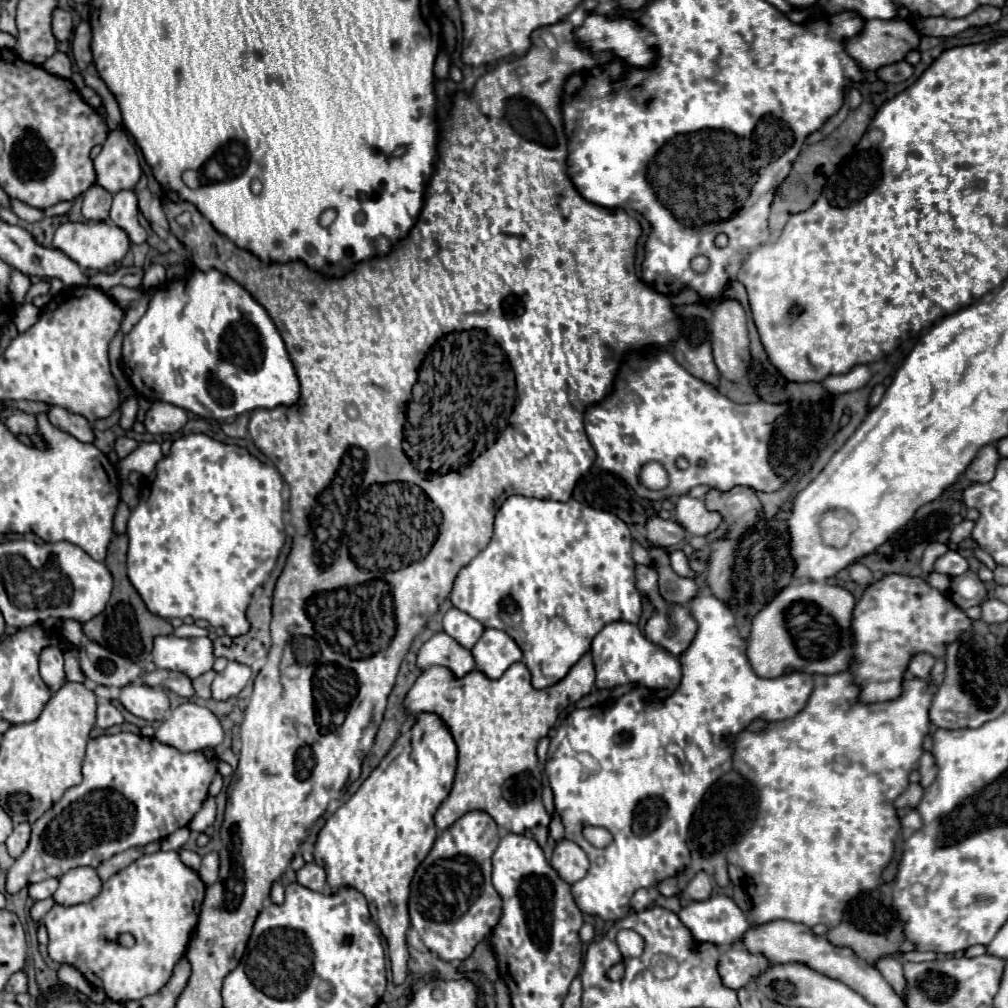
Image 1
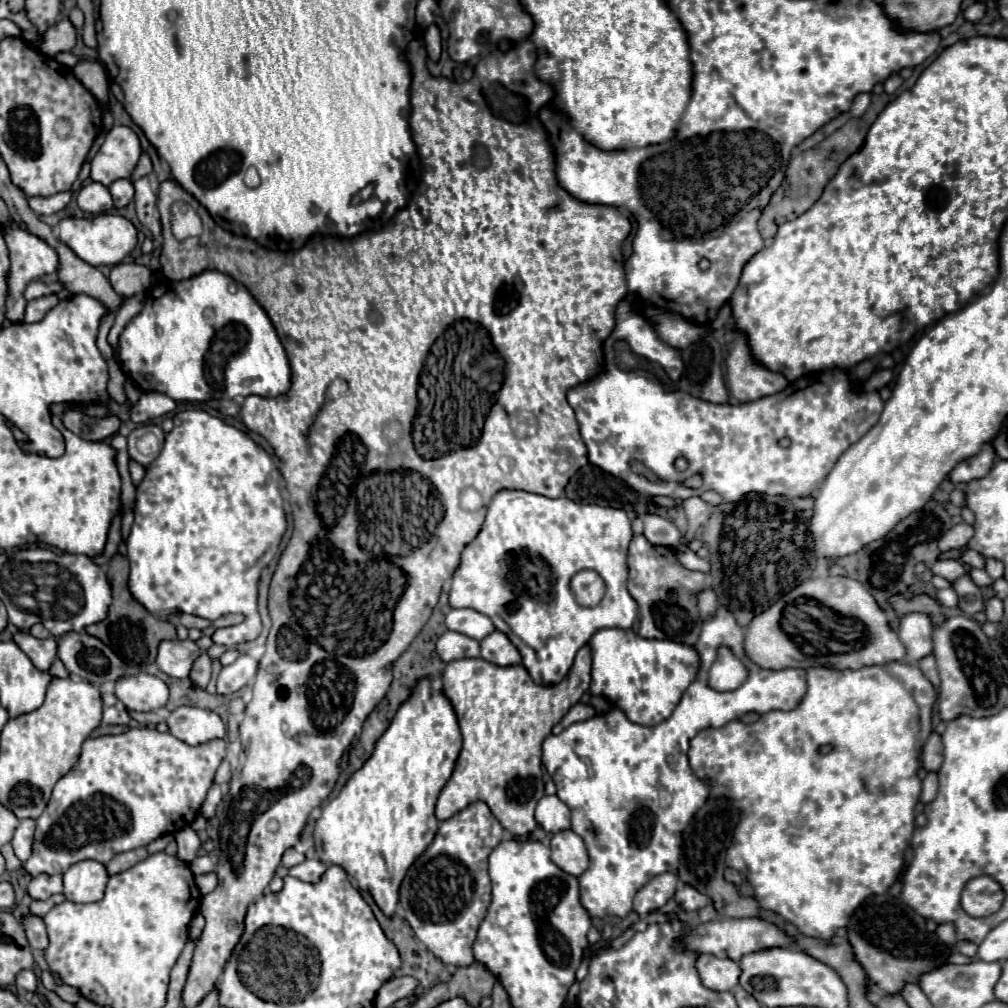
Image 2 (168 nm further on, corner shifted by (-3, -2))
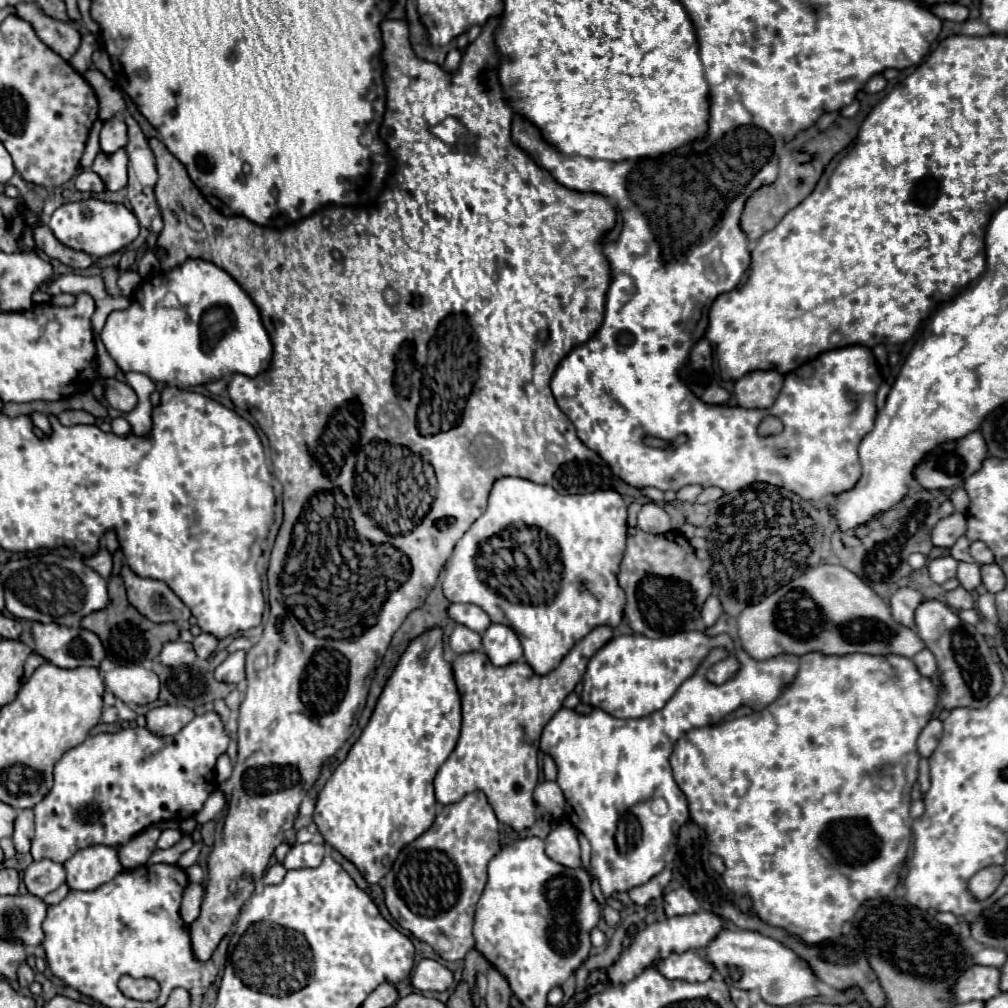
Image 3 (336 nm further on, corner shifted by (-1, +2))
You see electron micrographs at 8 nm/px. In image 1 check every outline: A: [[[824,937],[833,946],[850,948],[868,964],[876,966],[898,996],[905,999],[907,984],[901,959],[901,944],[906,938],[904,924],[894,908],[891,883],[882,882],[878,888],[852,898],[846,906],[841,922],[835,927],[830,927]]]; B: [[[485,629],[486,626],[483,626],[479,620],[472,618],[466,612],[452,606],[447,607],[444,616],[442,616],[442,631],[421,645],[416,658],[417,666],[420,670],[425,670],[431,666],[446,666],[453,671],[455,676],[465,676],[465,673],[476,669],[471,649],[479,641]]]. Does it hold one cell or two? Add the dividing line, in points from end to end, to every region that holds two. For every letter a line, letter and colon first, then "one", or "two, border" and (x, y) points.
A: two, border (901, 960), (886, 955), (881, 957), (876, 962), (876, 965)
B: two, border (442, 631), (448, 633), (470, 649)

